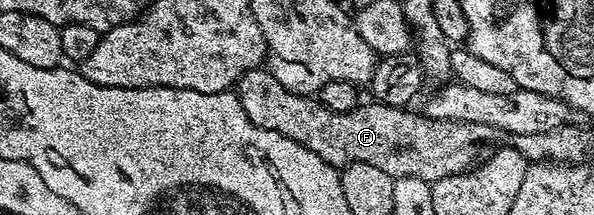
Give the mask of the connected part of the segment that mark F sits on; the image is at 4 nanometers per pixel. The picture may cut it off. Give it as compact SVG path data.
M264 66L246 70L238 85L238 95L246 110L246 118L250 118L254 126L262 126L262 130L274 130L282 134L282 138L290 138L290 142L306 146L306 150L318 154L322 162L332 165L337 170L343 169L345 164L366 162L370 166L375 166L377 170L382 170L382 174L390 174L394 178L397 176L422 178L433 185L442 178L450 178L459 172L469 171L481 163L482 157L493 147L494 129L478 122L431 120L419 111L416 113L408 108L395 108L375 102L361 103L349 112L335 112L322 106L319 99L286 90L286 86L282 86L282 82L278 82L278 78L274 78L274 74Z

